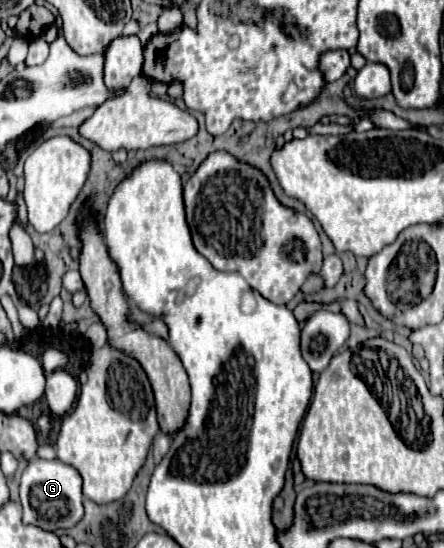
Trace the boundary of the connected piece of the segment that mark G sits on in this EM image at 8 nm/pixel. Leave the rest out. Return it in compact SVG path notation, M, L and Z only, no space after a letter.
M34 458L20 480L20 504L24 510L22 522L38 526L48 532L68 530L80 522L84 516L82 506L82 478L76 468L60 460L42 460Z

